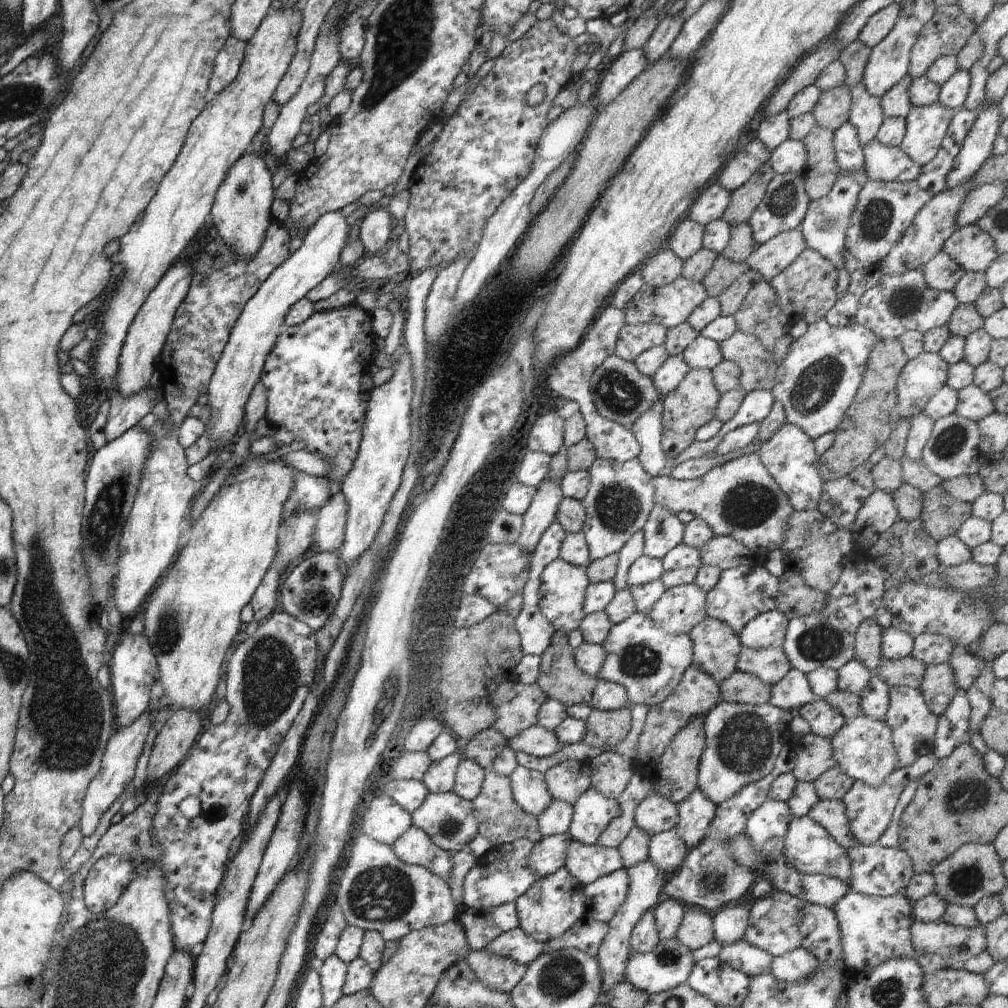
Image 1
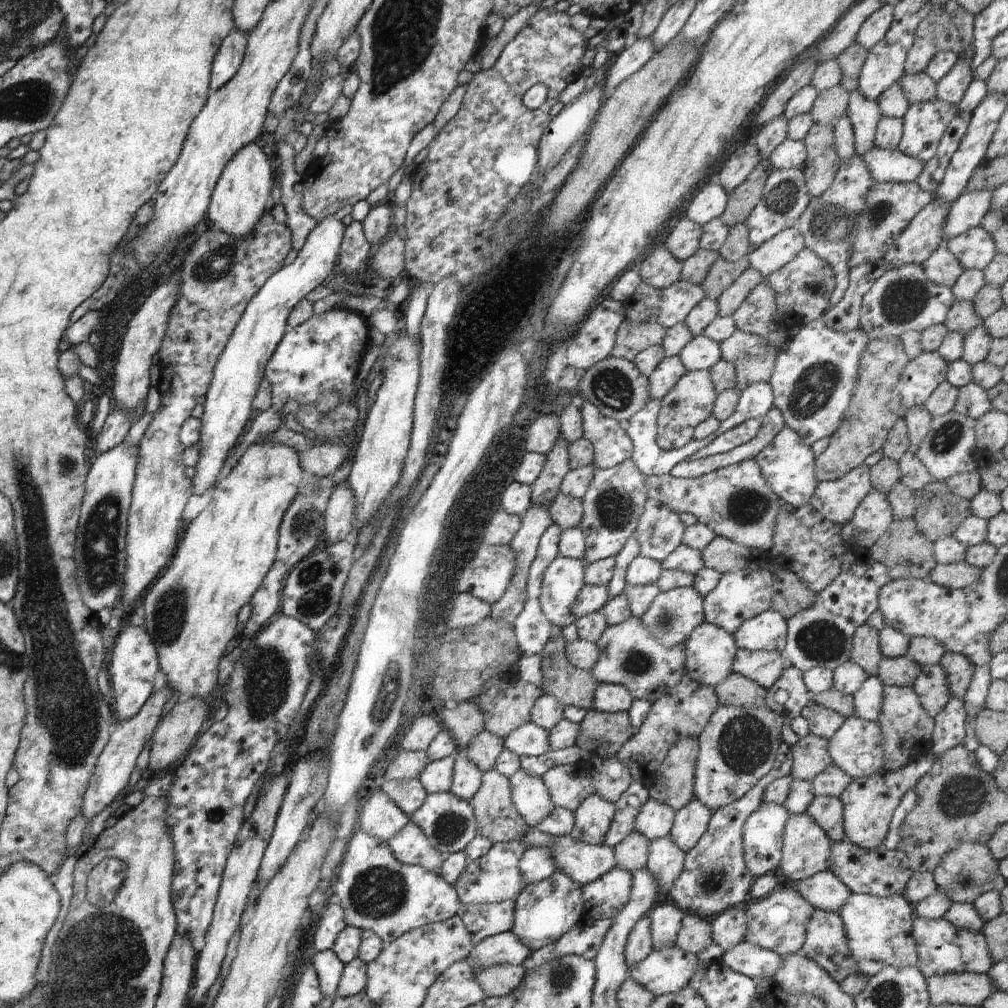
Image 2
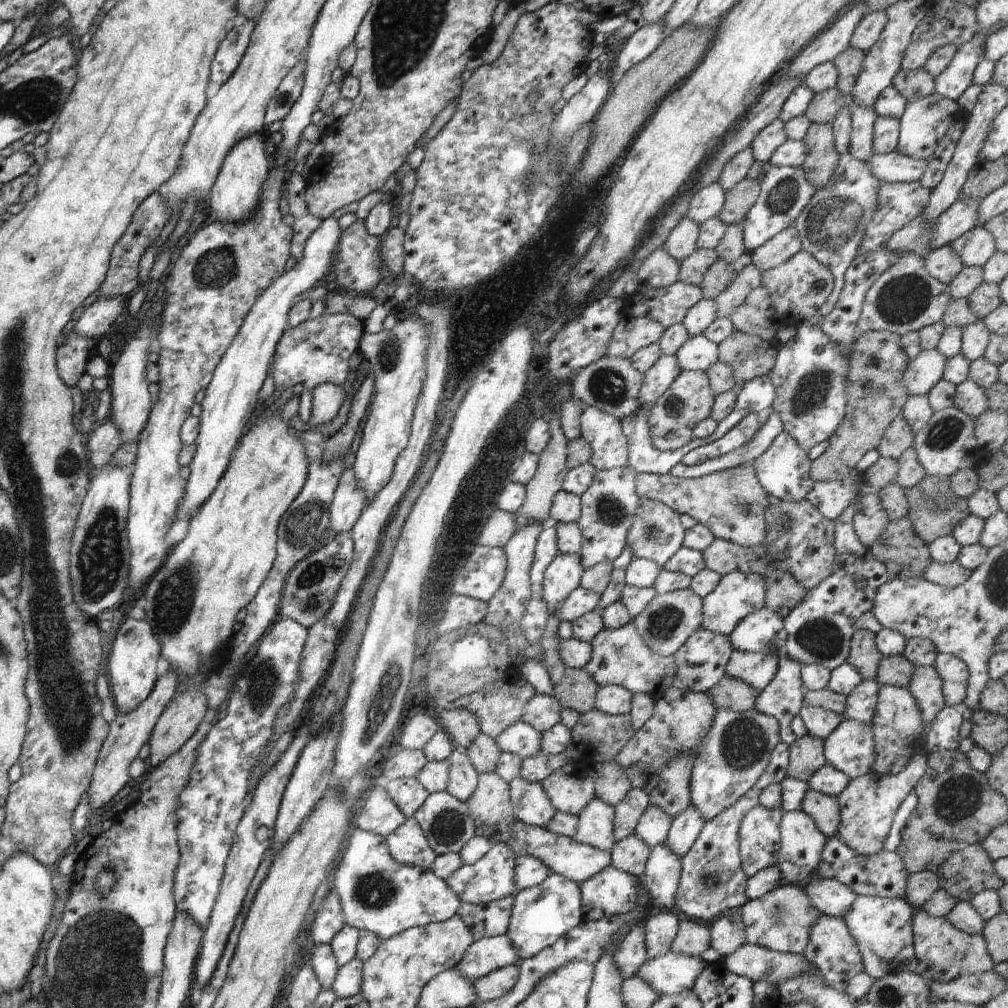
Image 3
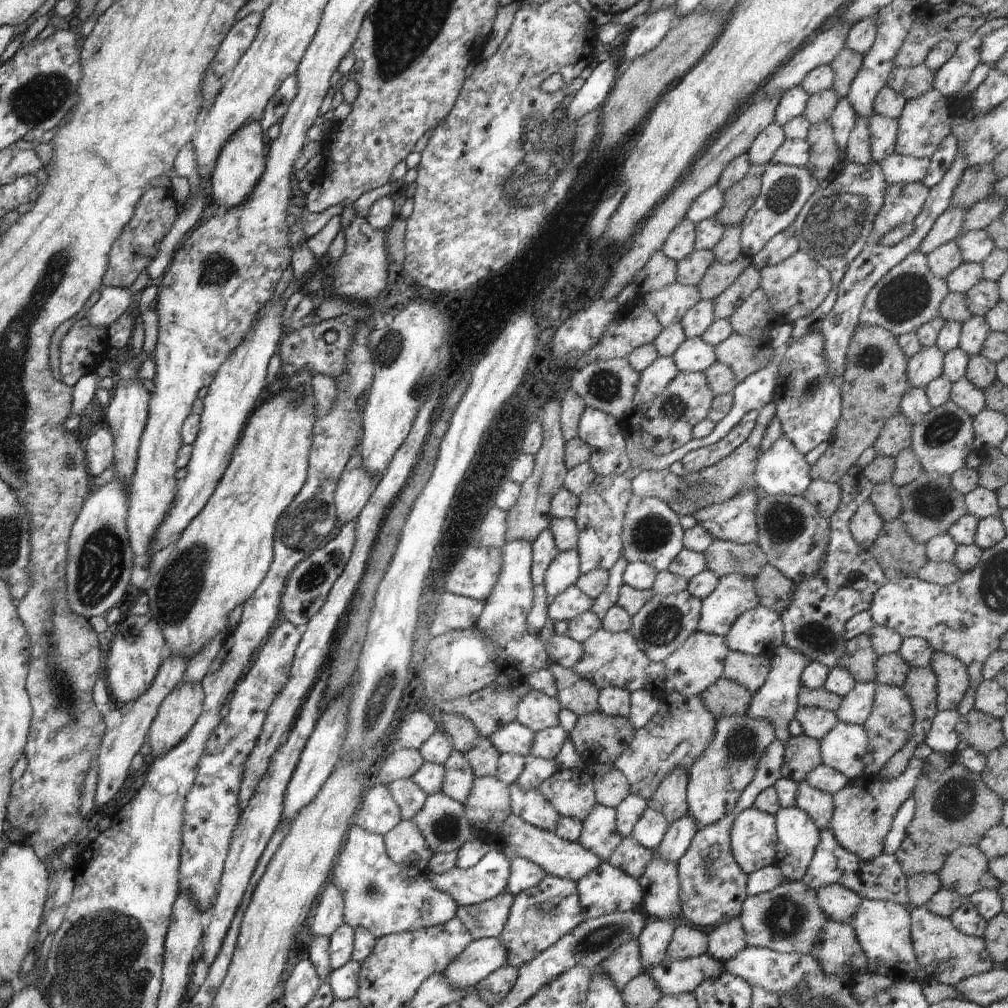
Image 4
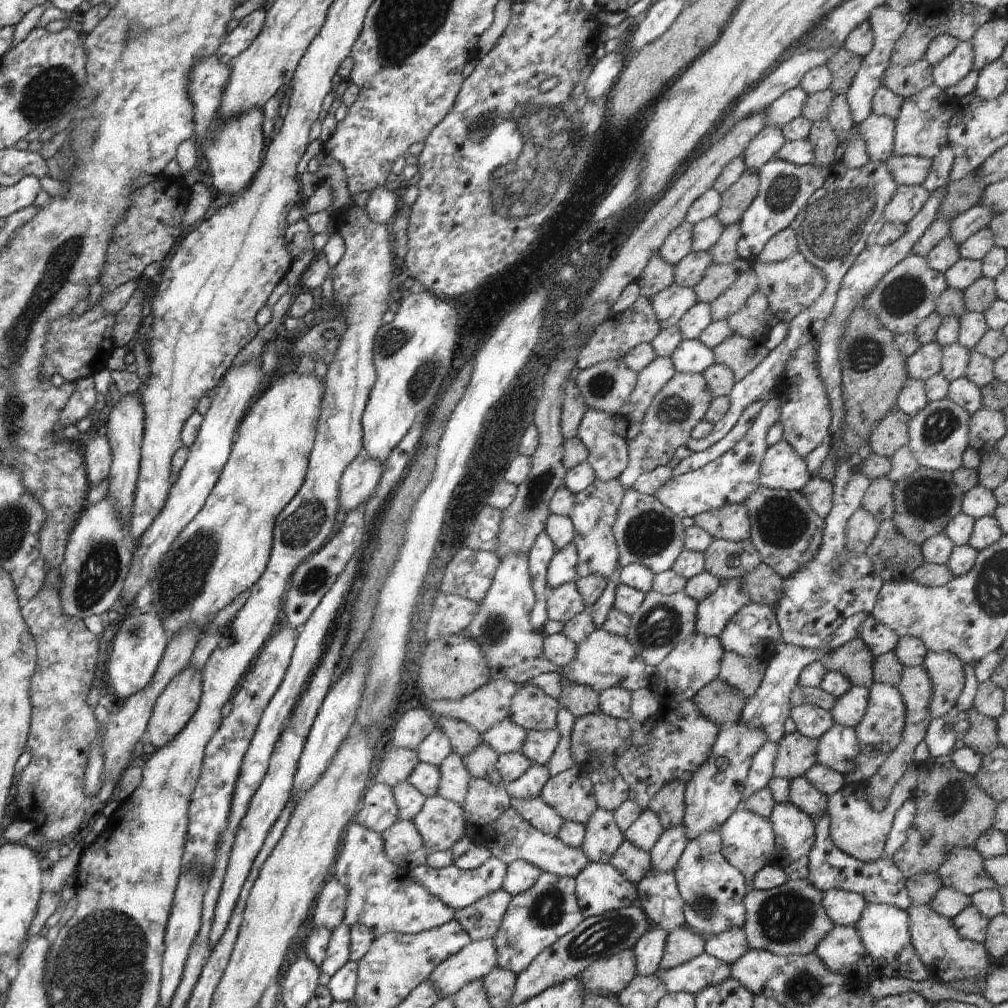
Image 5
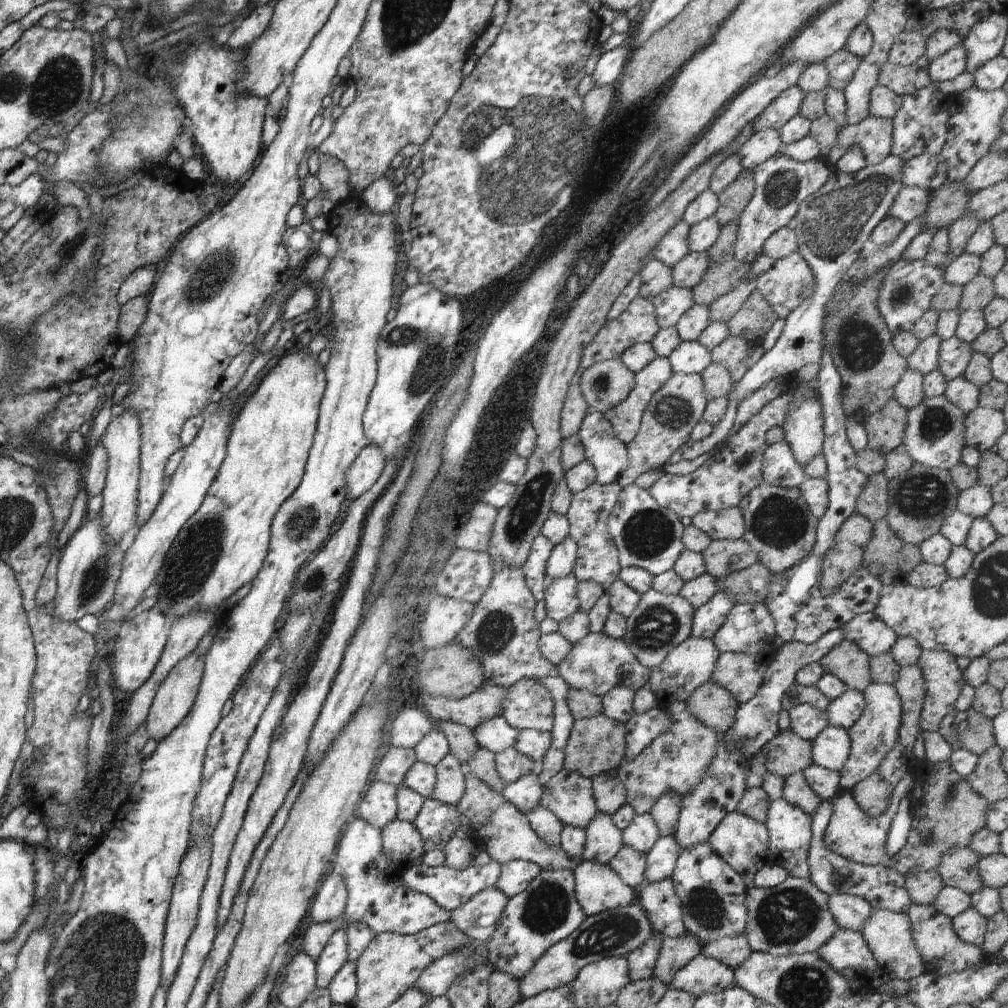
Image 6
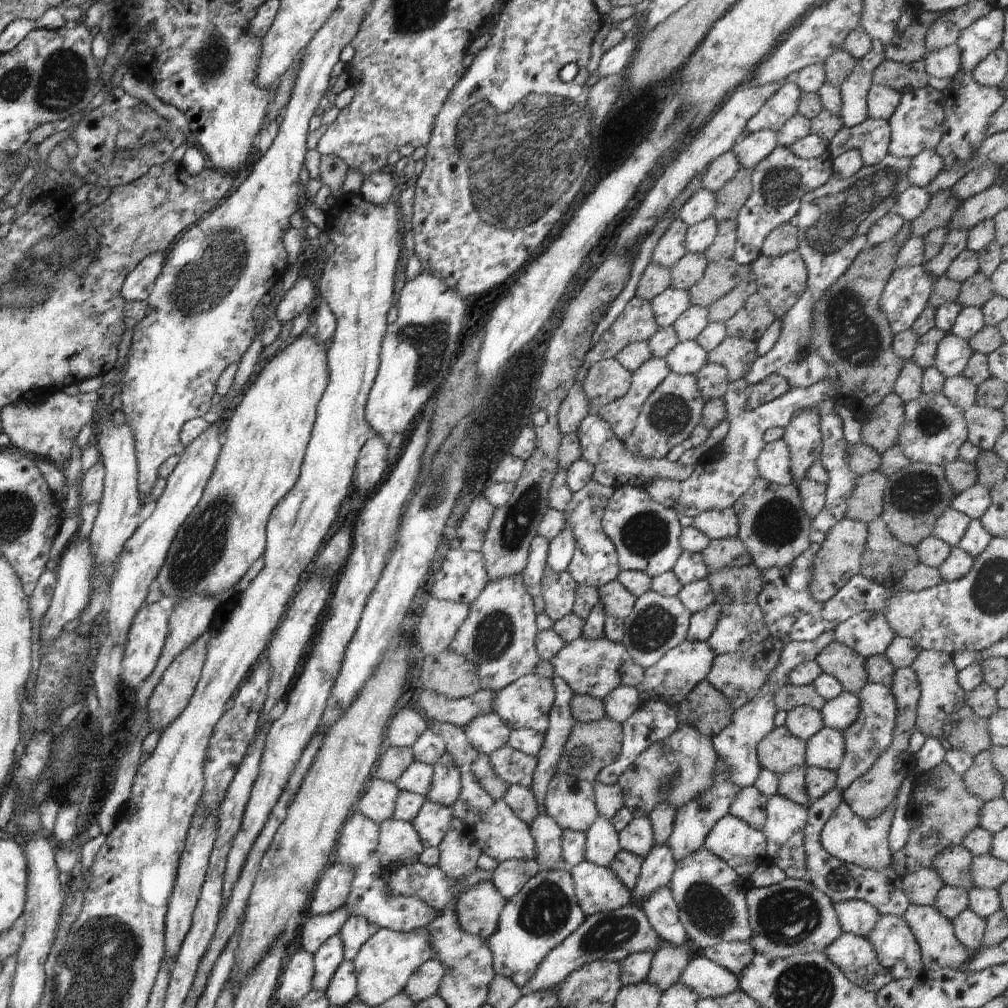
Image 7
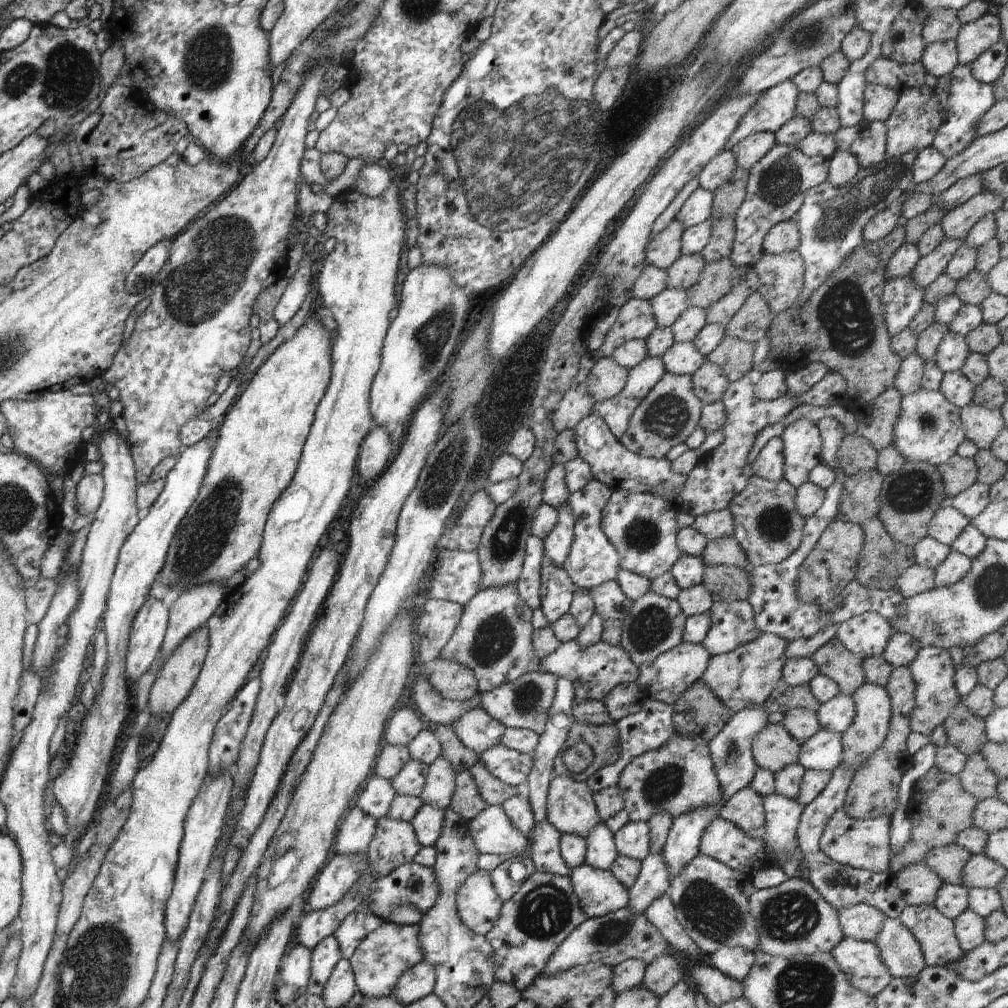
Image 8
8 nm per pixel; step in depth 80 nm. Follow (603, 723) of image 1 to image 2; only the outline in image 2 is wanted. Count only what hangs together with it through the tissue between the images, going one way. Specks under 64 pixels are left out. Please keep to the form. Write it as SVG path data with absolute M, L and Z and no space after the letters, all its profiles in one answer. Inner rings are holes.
M590 709L578 723L576 745L600 758L612 758L636 733L627 712L603 713Z

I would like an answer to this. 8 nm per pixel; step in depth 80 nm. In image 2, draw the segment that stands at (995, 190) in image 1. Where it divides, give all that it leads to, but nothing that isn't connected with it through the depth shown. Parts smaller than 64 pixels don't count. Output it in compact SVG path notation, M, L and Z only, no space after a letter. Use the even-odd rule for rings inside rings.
M994 190L962 193L952 204L943 226L943 244L964 234L967 230L980 227L983 216L988 212Z

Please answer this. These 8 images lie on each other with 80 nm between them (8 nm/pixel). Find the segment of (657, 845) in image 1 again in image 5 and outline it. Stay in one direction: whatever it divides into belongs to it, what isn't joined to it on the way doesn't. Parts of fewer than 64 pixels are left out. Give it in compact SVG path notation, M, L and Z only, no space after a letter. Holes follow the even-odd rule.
M674 871L658 873L650 872L637 884L638 904L650 918L651 925L662 927L668 934L676 929L685 926L685 916L683 915L684 901L679 893Z

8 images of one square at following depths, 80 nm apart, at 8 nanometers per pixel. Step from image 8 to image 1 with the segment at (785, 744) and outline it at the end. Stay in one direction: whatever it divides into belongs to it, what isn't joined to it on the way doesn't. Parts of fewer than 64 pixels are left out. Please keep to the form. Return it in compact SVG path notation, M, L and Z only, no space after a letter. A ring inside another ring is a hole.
M810 732L798 740L792 774L797 781L813 782L823 772L836 766L831 739Z

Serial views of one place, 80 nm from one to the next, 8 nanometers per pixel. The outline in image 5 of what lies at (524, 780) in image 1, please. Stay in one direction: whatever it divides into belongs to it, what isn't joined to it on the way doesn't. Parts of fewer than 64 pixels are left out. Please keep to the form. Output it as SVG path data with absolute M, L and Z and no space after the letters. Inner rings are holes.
M539 796L533 799L512 799L511 806L534 828L551 837L556 837L564 824L563 818Z

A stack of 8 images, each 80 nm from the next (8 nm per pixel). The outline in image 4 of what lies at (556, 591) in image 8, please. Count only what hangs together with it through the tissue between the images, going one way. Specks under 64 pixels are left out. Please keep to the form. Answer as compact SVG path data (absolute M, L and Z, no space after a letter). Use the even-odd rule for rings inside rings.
M575 584L569 586L563 593L550 598L547 606L549 618L555 621L570 622L579 614L590 611L593 600L587 597Z

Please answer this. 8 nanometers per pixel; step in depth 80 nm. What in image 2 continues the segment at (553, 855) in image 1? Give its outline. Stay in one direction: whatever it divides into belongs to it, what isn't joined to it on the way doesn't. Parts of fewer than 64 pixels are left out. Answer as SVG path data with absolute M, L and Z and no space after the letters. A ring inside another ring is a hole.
M534 847L526 850L518 866L526 884L542 882L557 870L549 848L545 847Z

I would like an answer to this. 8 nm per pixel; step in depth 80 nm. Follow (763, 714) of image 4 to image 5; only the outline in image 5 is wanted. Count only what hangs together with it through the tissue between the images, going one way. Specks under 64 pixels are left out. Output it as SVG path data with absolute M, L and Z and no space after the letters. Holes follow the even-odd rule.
M778 642L776 652L772 660L767 664L762 682L754 696L745 701L741 710L741 720L747 727L752 727L764 731L766 741L776 743L782 735L785 735L784 720L789 716L791 704L789 701L791 690L798 685L801 670L814 661L819 661L822 656L827 655L828 647L821 649L811 649Z

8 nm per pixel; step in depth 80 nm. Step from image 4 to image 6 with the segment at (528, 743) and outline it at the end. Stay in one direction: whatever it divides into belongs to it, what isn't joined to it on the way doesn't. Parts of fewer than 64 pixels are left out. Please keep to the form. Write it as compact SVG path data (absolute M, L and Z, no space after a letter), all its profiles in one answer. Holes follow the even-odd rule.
M502 715L489 718L472 730L480 748L494 754L512 748L519 733L519 729L512 728Z

